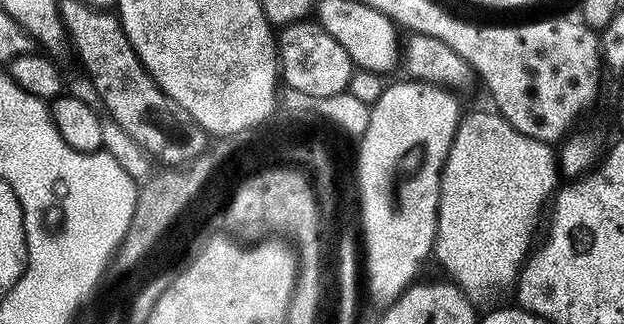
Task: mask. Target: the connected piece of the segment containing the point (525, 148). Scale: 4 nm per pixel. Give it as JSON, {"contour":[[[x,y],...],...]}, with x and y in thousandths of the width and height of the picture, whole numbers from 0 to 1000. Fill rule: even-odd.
{"contour":[[[792,340],[755,343],[750,355],[747,346],[737,364],[736,395],[726,423],[726,448],[720,460],[720,485],[710,512],[710,543],[707,546],[707,571],[704,574],[704,710],[697,716],[696,784],[699,790],[704,787],[712,830],[724,849],[718,852],[726,864],[729,883],[739,886],[742,901],[761,929],[769,929],[768,923],[787,923],[792,910],[803,907],[811,886],[824,889],[832,855],[832,840],[838,830],[840,802],[843,802],[848,778],[853,772],[854,747],[851,750],[851,735],[857,725],[857,698],[864,688],[864,660],[869,651],[872,660],[880,617],[888,605],[897,565],[899,531],[896,497],[885,444],[869,441],[841,410],[835,410],[829,398],[822,398],[822,386],[816,386],[816,373],[809,373],[806,358]]]}

